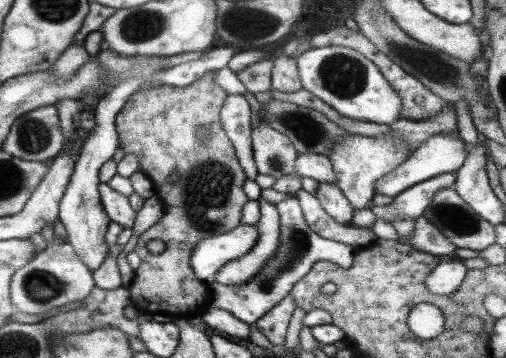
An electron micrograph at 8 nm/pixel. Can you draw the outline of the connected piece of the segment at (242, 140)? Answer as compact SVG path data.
M227 95L219 113L219 120L234 148L239 167L249 180L258 175L251 154L251 114L249 104L241 95Z

